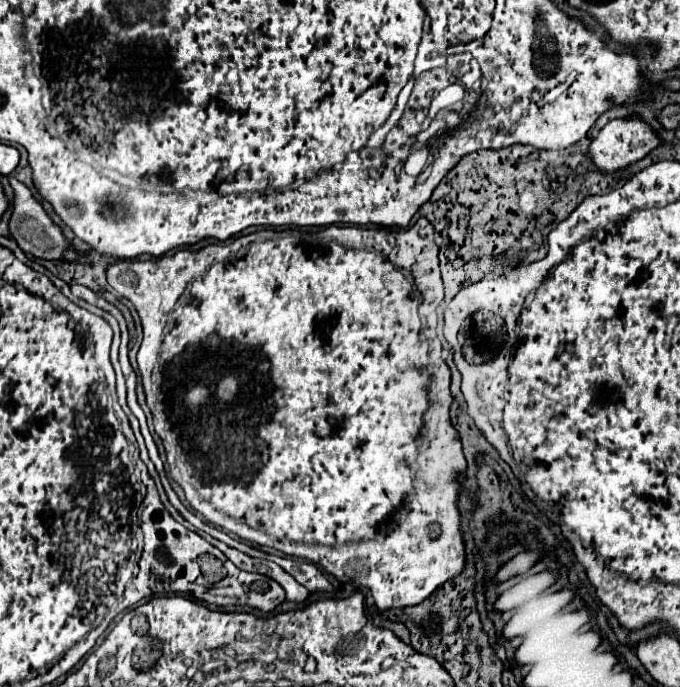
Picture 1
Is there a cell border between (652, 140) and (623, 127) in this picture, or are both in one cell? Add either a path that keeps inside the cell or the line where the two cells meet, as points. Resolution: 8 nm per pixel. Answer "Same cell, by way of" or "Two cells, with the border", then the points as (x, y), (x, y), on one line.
Same cell, by way of (628, 127)

